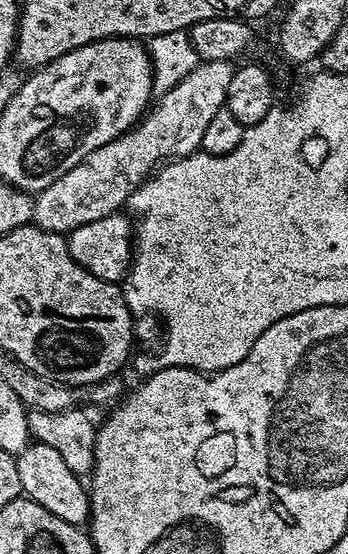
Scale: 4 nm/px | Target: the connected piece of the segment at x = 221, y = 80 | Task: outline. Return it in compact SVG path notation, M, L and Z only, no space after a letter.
M200 60L178 86L163 93L160 101L157 99L145 111L139 123L106 146L86 154L74 170L66 170L62 178L35 193L32 220L36 227L67 234L78 226L86 226L86 222L98 222L98 218L121 211L137 186L144 183L159 165L190 156L199 149L206 125L224 107L226 90L230 90L235 73L231 60Z

